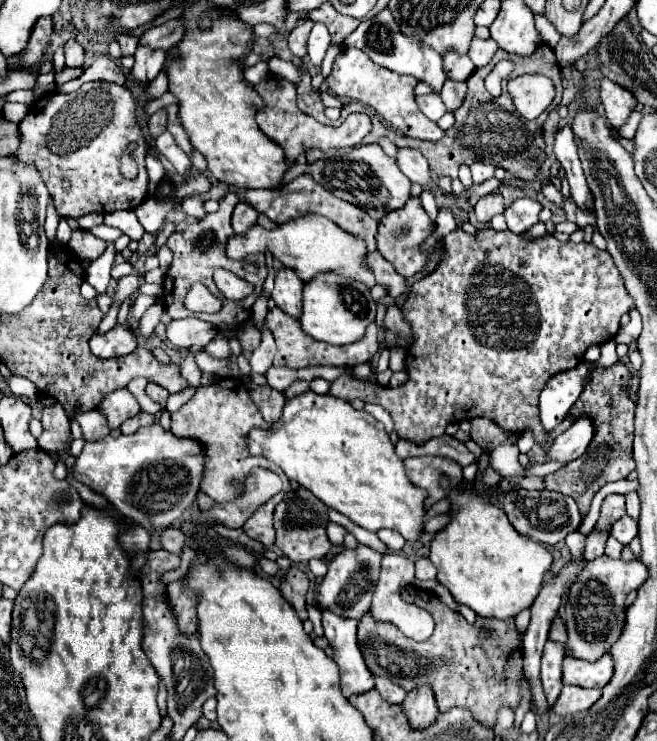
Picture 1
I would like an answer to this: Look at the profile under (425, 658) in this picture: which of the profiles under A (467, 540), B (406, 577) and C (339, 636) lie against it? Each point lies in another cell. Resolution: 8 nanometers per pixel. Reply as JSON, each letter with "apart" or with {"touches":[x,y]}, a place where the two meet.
{"A":{"touches":[495,617]},"B":{"touches":[398,627]},"C":{"touches":[362,653]}}

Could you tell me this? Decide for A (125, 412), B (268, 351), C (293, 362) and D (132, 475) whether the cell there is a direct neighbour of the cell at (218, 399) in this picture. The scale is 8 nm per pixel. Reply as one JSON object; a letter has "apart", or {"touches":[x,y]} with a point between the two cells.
{"A":"apart","B":"apart","C":"apart","D":{"touches":[204,449]}}

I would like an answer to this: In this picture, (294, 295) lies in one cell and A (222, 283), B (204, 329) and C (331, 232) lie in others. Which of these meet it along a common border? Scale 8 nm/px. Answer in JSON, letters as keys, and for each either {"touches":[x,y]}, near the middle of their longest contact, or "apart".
{"A":"apart","B":"apart","C":{"touches":[295,272]}}

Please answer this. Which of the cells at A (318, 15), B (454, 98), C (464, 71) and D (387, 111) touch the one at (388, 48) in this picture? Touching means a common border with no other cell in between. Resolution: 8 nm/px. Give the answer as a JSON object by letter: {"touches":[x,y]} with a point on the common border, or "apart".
{"A":{"touches":[351,33]},"B":{"touches":[442,86]},"C":{"touches":[442,68]},"D":{"touches":[379,63]}}

